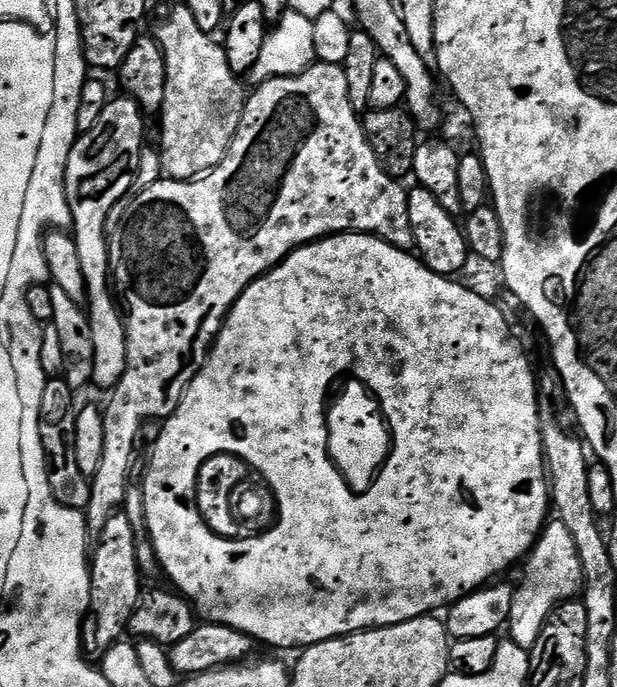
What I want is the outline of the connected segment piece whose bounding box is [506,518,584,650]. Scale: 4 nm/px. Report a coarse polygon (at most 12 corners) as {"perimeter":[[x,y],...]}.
{"perimeter":[[552,518],[523,561],[506,632],[531,650],[583,593],[578,545]]}

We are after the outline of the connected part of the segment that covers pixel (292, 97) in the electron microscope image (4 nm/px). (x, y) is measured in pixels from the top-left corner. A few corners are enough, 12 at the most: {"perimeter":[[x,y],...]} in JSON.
{"perimeter":[[339,64],[255,85],[224,161],[108,238],[126,370],[99,534],[140,427],[178,410],[234,302],[290,253],[413,247],[408,192]]}

